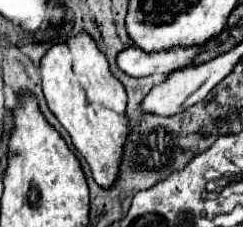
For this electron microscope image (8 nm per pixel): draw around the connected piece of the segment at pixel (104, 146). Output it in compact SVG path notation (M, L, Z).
M80 31L64 43L54 43L44 53L40 61L40 75L50 111L68 131L74 147L90 165L96 183L106 189L112 187L128 135L128 121L124 115L126 91L110 73L104 53L100 53L94 39L86 31Z

